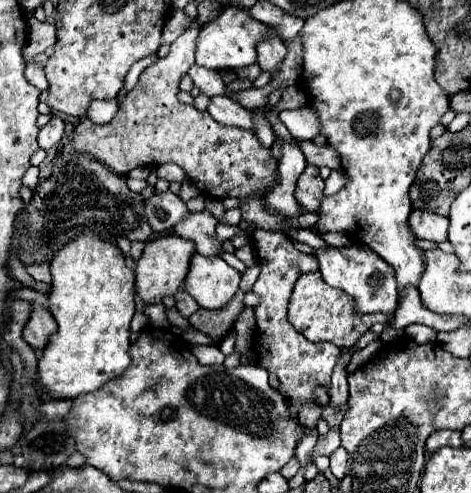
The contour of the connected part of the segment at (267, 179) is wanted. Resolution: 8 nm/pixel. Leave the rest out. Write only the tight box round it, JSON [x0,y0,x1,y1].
[70,23,296,233]

